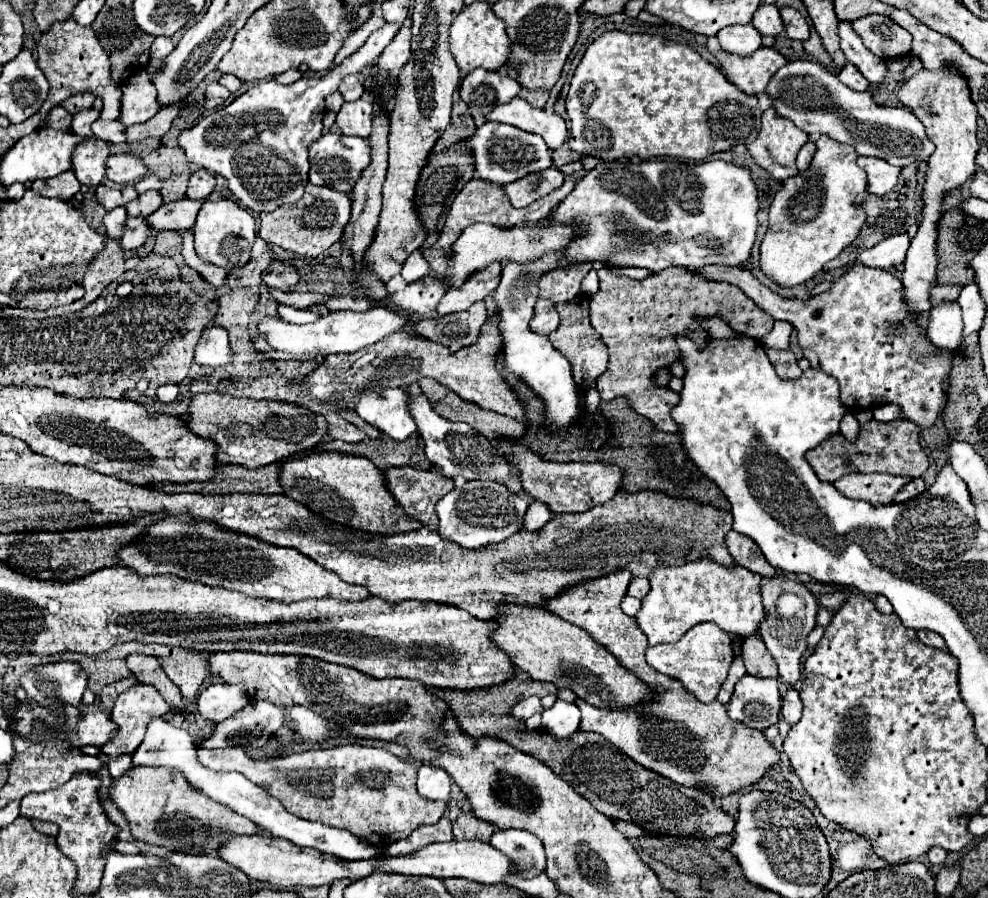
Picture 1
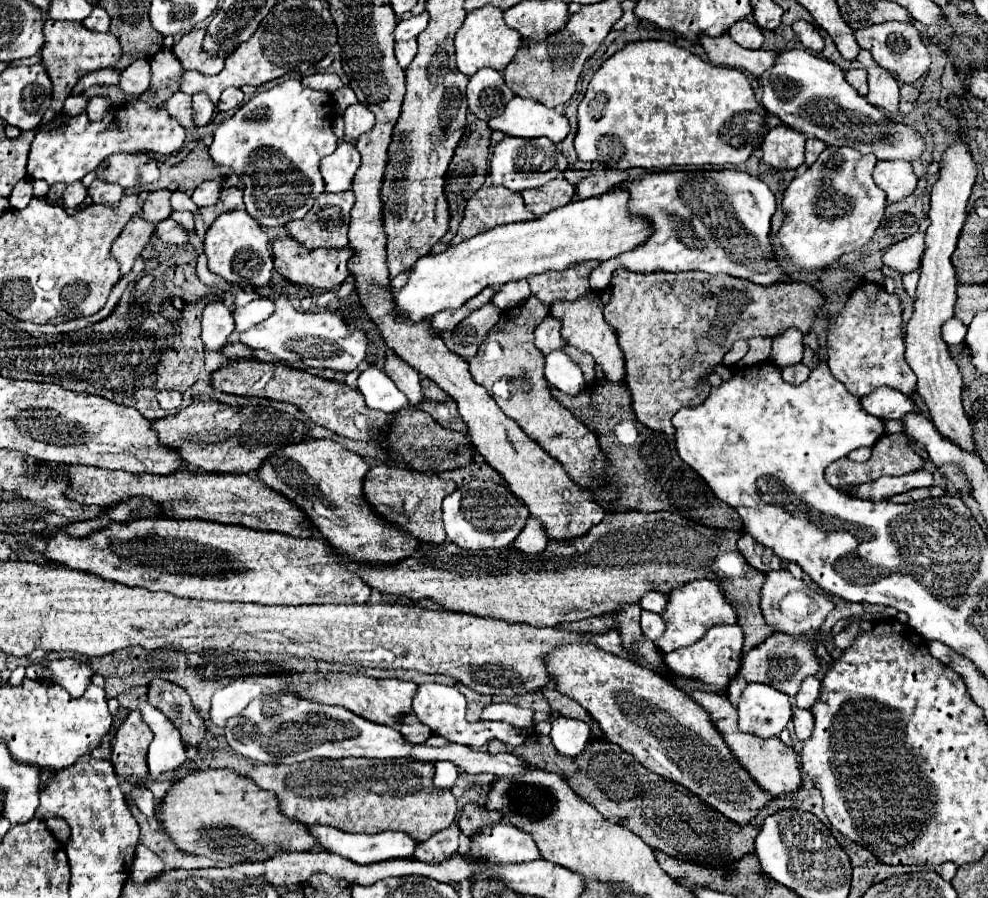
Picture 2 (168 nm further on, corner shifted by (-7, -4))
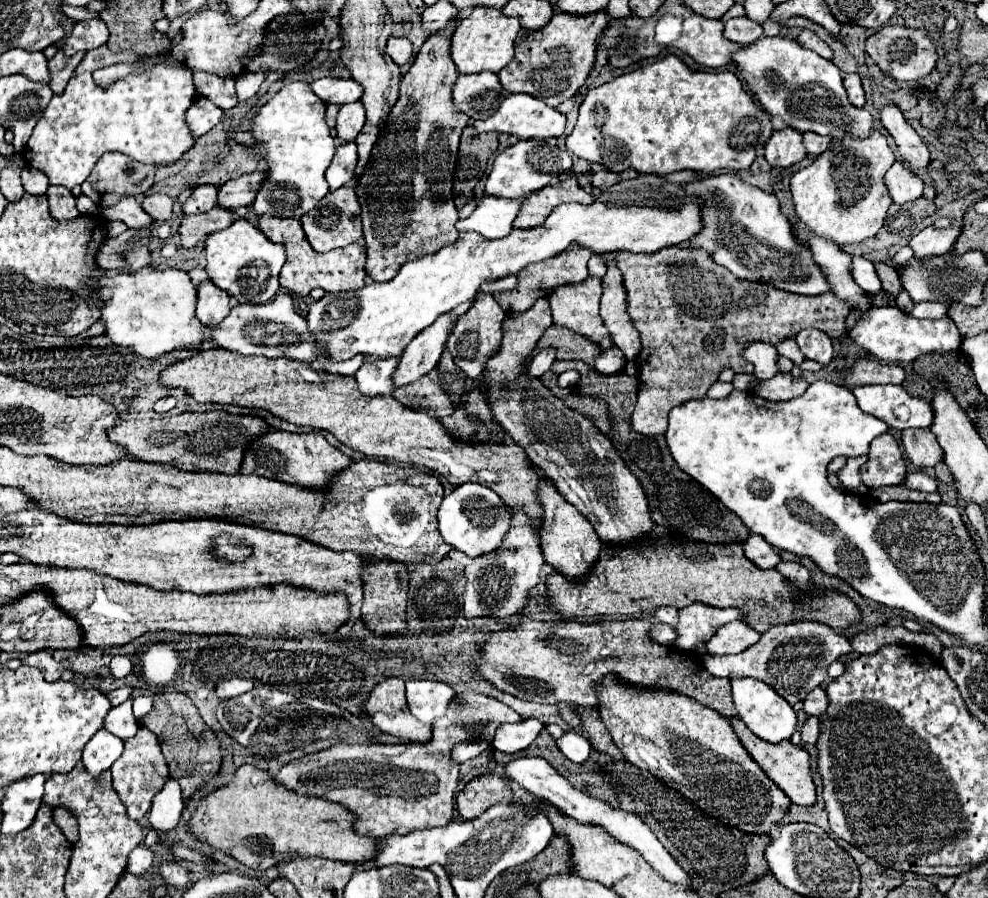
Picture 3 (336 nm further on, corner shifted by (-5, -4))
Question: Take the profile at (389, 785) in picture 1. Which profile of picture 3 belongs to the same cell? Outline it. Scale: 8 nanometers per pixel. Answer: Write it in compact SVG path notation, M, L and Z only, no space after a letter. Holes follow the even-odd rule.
M463 691L457 693L457 701L449 705L449 713L445 713L441 721L435 721L435 733L427 745L383 745L375 741L369 745L333 745L321 753L305 755L287 763L275 779L299 795L315 795L325 797L327 801L343 803L357 815L355 829L361 835L385 837L405 835L417 829L445 827L453 819L453 793L459 783L459 763L451 759L453 745L461 741L493 743L495 729L499 725L519 721L521 715L501 701L473 691ZM375 779L381 779L383 783L377 783ZM405 779L413 779L413 783L407 785Z

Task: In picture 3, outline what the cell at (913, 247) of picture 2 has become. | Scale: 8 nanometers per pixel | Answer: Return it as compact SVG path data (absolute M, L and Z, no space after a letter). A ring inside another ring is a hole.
M961 223L949 225L945 229L937 229L937 227L927 227L921 233L917 233L911 239L911 249L915 253L915 257L929 257L929 255L941 255L941 253L949 253L955 247L955 241L959 239L963 231Z

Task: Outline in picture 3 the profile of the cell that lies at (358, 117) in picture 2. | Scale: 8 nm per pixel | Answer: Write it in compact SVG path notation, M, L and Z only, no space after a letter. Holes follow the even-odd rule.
M361 101L341 105L337 115L337 127L335 127L337 137L343 141L353 141L359 135L363 123L365 123L365 109Z

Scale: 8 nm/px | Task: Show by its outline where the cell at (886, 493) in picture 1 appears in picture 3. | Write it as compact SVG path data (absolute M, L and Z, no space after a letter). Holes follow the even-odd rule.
M909 473L905 479L905 485L909 489L917 489L917 491L925 491L925 493L937 491L937 481L933 477L929 477L927 473Z

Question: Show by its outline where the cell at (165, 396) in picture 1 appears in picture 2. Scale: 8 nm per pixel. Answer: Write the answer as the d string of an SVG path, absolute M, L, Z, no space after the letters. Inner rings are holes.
M163 389L157 393L157 401L159 407L165 411L173 411L181 405L181 393L179 391L171 391L171 389Z

